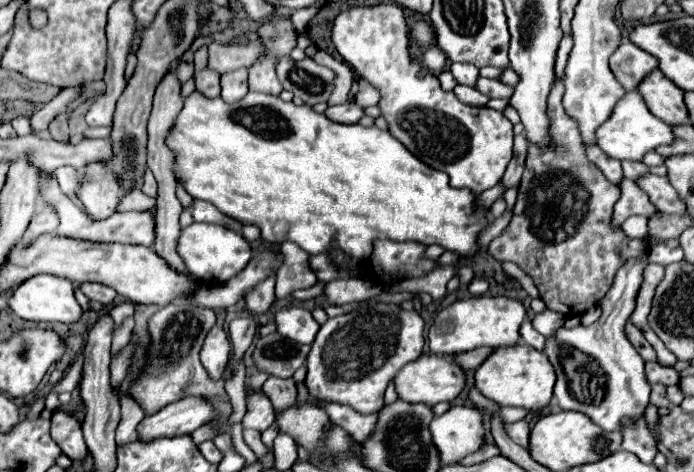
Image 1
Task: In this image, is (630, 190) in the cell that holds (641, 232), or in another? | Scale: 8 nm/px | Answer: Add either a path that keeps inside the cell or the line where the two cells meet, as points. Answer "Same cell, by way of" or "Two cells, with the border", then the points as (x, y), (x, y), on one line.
Two cells, with the border (621, 227), (621, 225), (628, 218), (630, 218), (630, 216), (642, 215), (646, 218), (649, 218)

